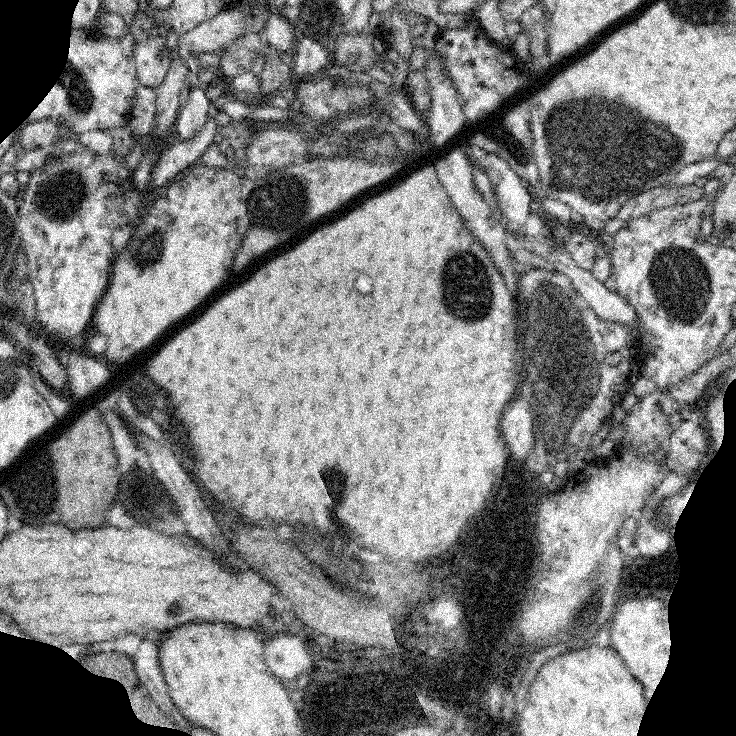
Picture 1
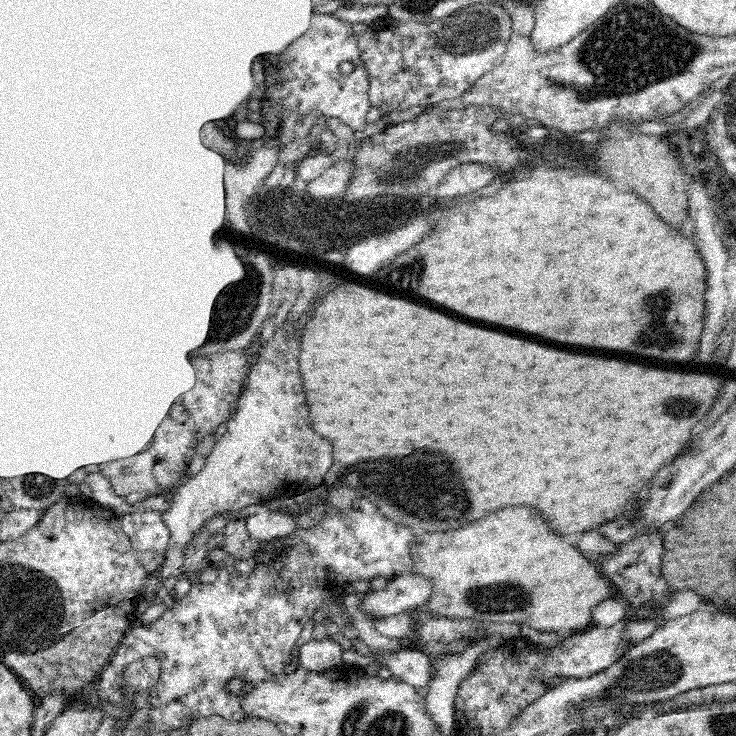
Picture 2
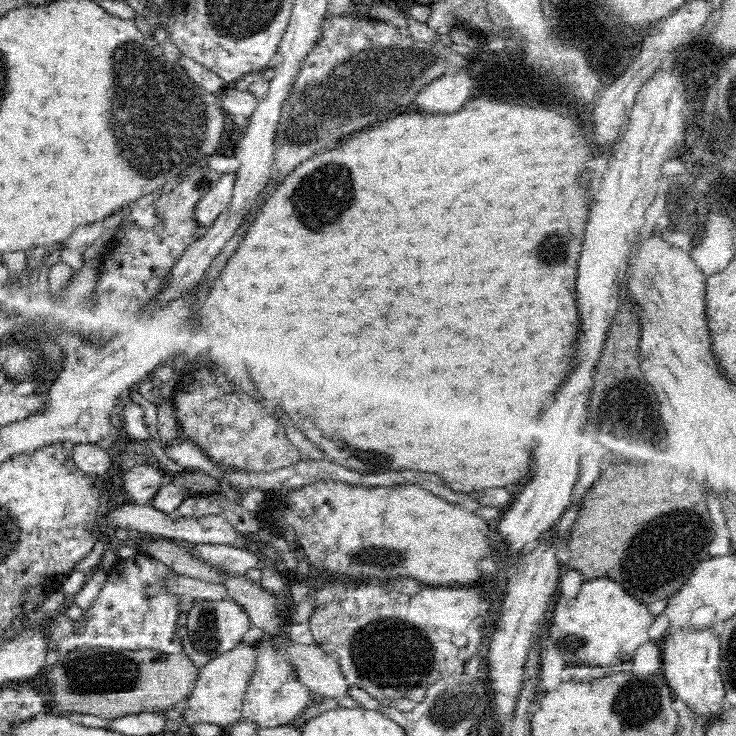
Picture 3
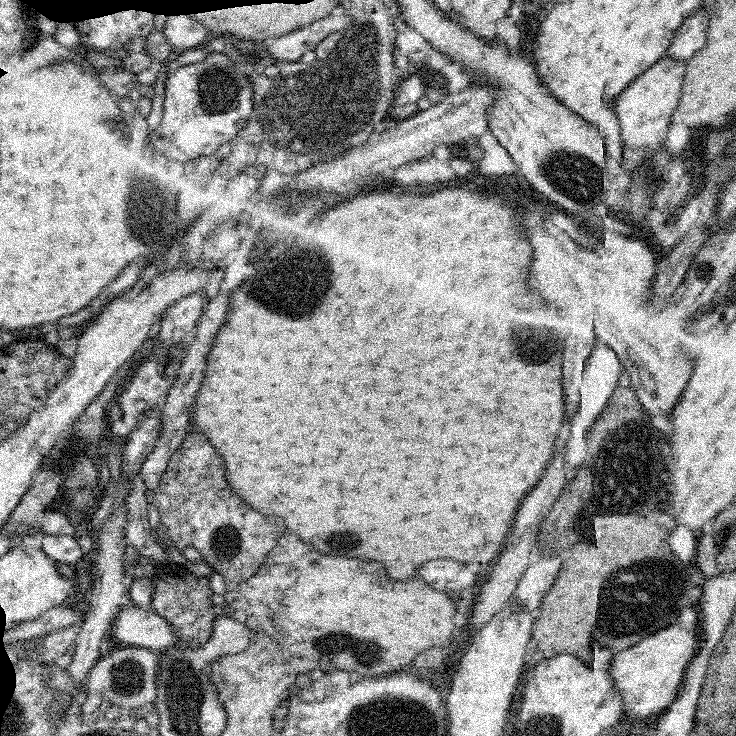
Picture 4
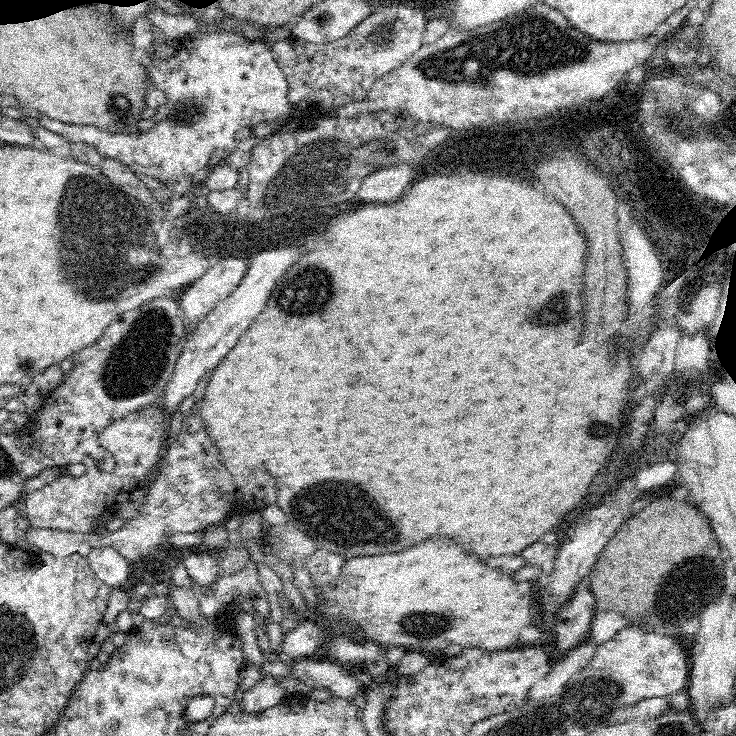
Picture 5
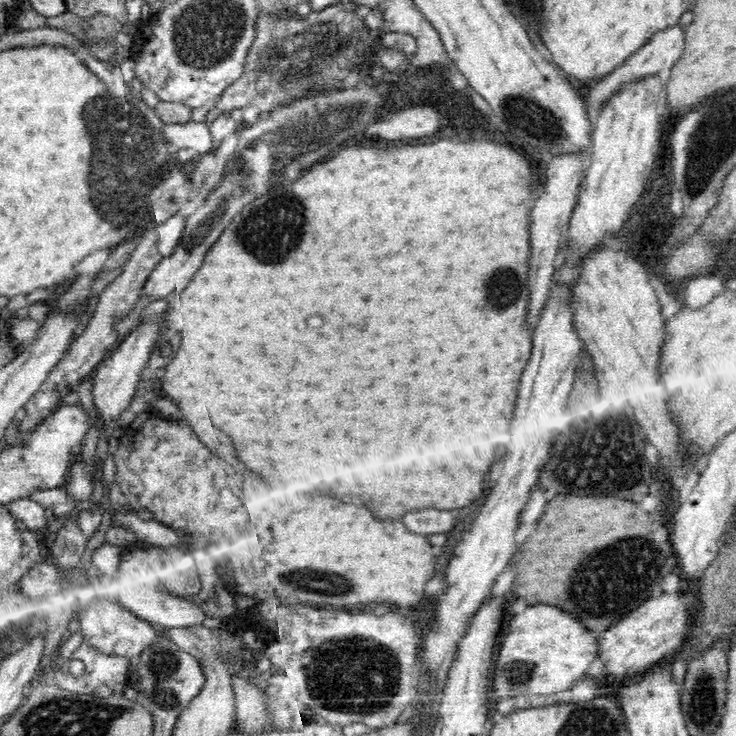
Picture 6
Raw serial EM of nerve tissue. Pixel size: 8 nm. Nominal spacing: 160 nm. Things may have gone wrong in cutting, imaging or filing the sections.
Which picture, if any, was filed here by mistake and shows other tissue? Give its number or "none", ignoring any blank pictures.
none

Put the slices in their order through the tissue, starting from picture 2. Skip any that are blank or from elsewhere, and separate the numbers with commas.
2, 5, 1, 3, 6, 4

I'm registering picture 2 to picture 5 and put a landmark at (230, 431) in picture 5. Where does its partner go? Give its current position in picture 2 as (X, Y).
(304, 387)

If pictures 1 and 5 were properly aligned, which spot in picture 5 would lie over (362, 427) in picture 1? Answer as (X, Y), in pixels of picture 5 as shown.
(460, 321)

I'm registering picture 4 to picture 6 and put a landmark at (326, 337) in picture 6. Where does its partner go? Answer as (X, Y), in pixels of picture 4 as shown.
(372, 390)

